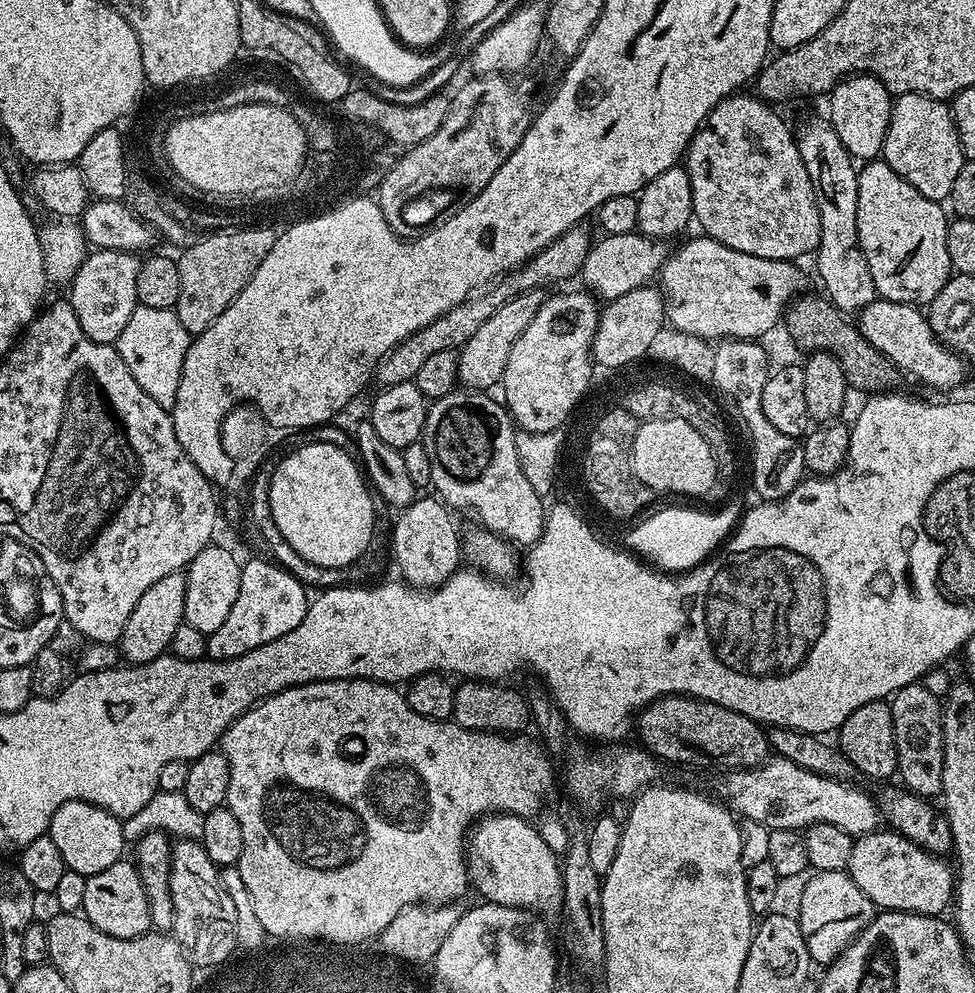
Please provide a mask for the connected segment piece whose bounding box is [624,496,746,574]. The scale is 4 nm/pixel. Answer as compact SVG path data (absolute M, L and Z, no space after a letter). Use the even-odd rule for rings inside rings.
M738 496L715 510L693 507L670 506L650 516L645 515L635 529L624 534L625 547L645 561L672 574L682 574L703 564L736 530L746 510L746 500L744 496Z

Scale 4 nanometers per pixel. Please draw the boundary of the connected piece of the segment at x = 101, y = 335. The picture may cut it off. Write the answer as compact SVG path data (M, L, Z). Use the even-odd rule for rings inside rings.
M102 248L85 255L76 277L70 282L70 303L82 330L94 342L115 345L122 330L126 330L126 322L130 322L130 314L138 306L136 283L141 263L141 257L135 252Z

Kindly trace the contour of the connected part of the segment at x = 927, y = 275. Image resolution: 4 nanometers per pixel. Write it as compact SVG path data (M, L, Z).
M877 158L871 162L865 163L858 172L858 242L862 254L866 258L866 266L870 266L870 278L874 278L874 286L876 287L876 295L881 300L889 300L890 302L900 302L917 306L927 306L940 293L942 286L946 286L946 282L951 280L954 273L952 263L950 262L950 254L946 250L946 234L950 223L949 217L944 217L944 212L937 201L926 198L918 190L914 190L914 186L910 186L910 182L906 182L901 176L894 171L892 167L884 163L883 159Z

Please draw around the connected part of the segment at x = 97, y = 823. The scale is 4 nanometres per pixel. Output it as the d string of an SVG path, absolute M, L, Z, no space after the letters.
M81 800L66 802L54 814L46 835L58 846L58 854L62 854L65 869L77 872L85 878L106 870L106 866L114 866L125 855L124 826L121 817L110 814L97 804L87 804Z

